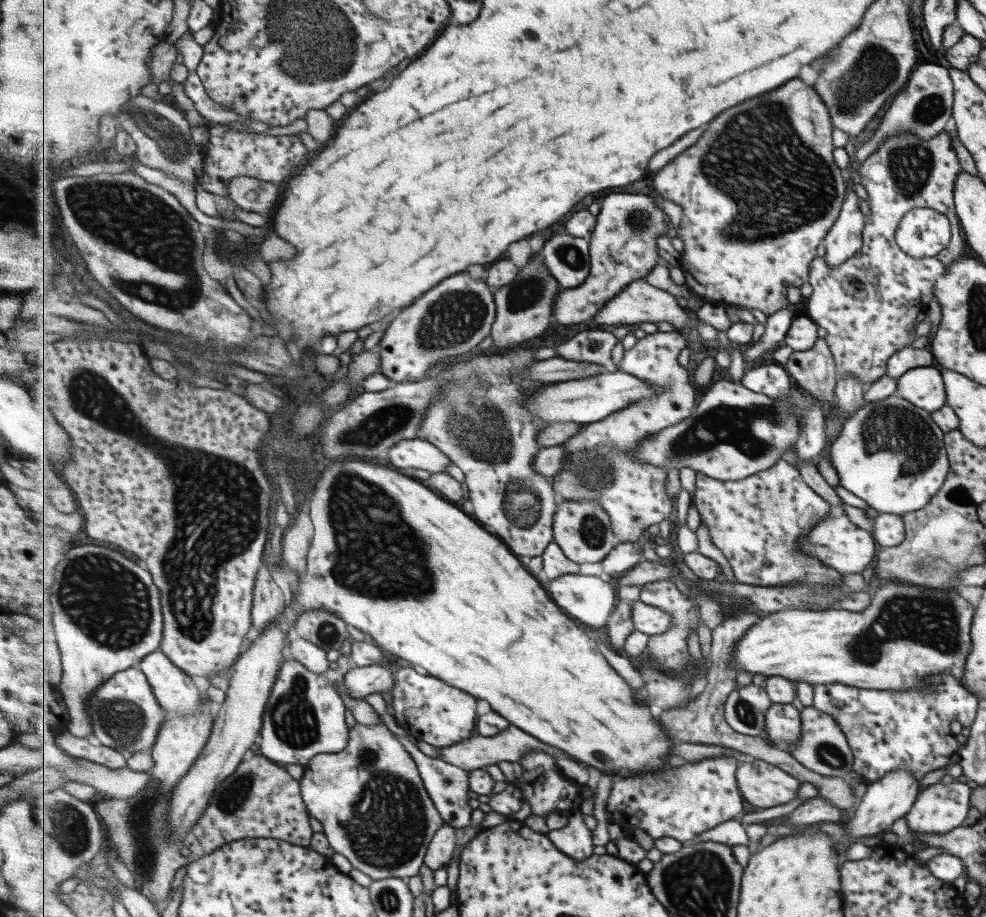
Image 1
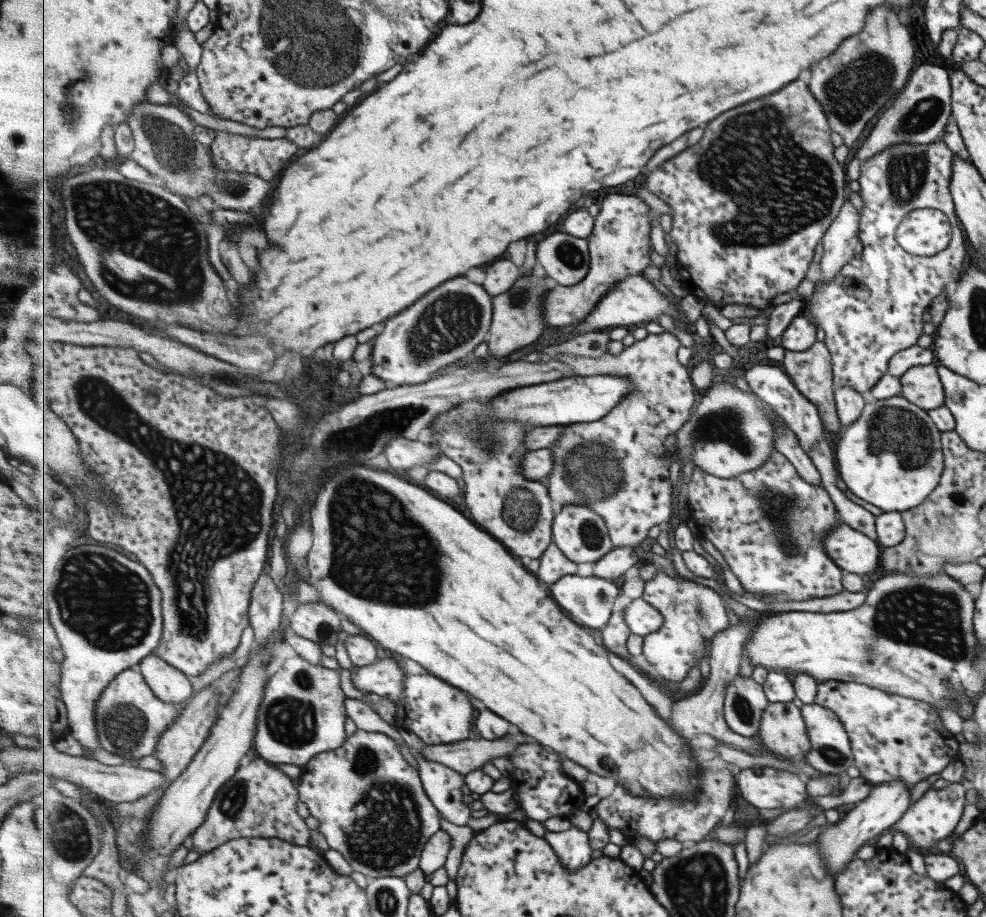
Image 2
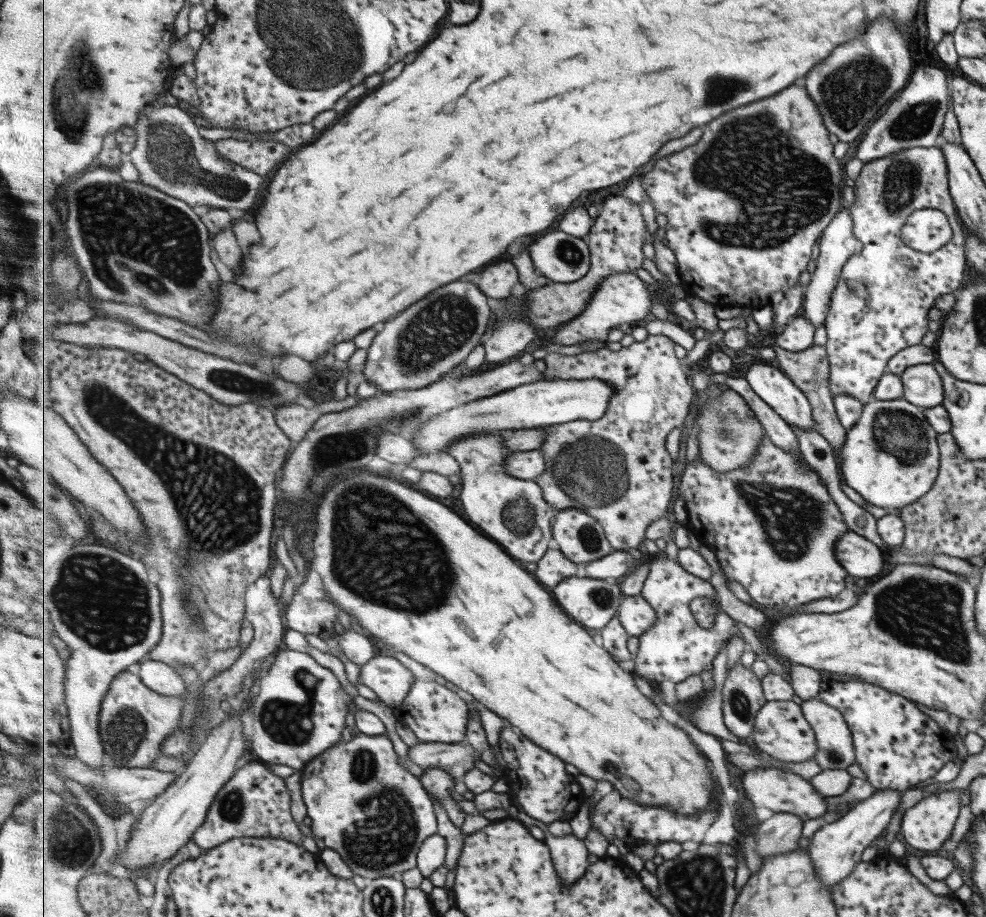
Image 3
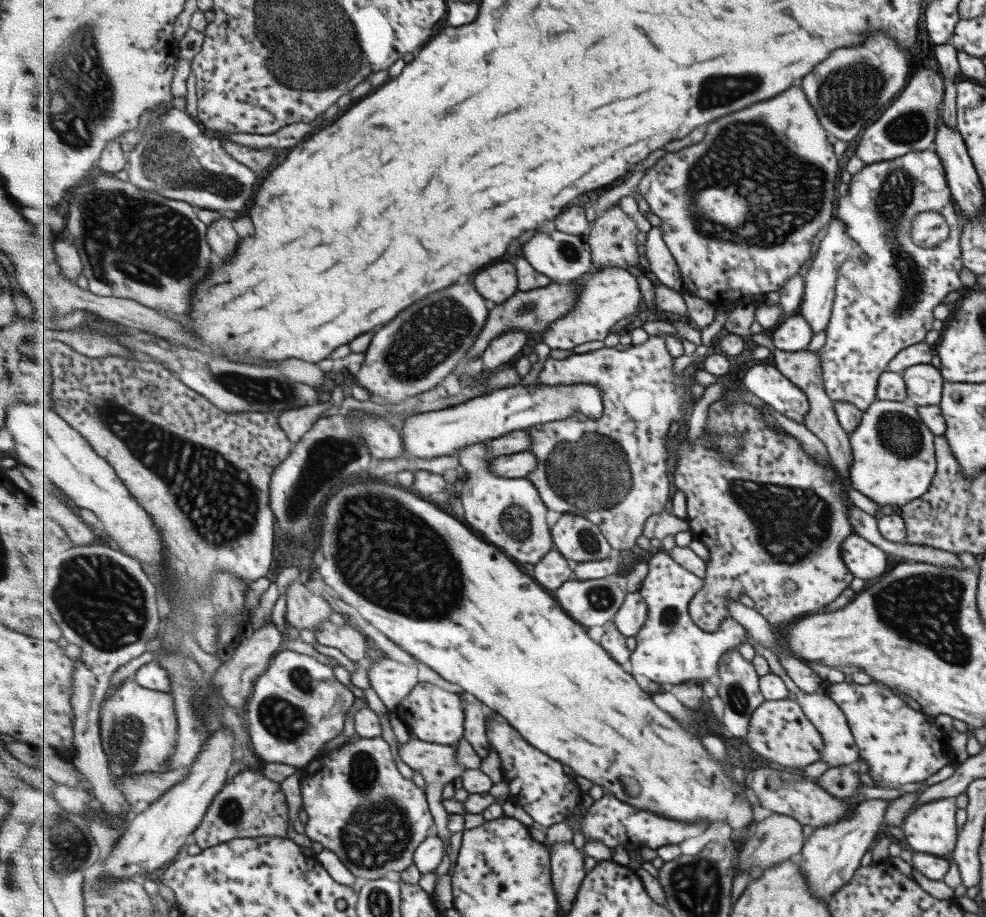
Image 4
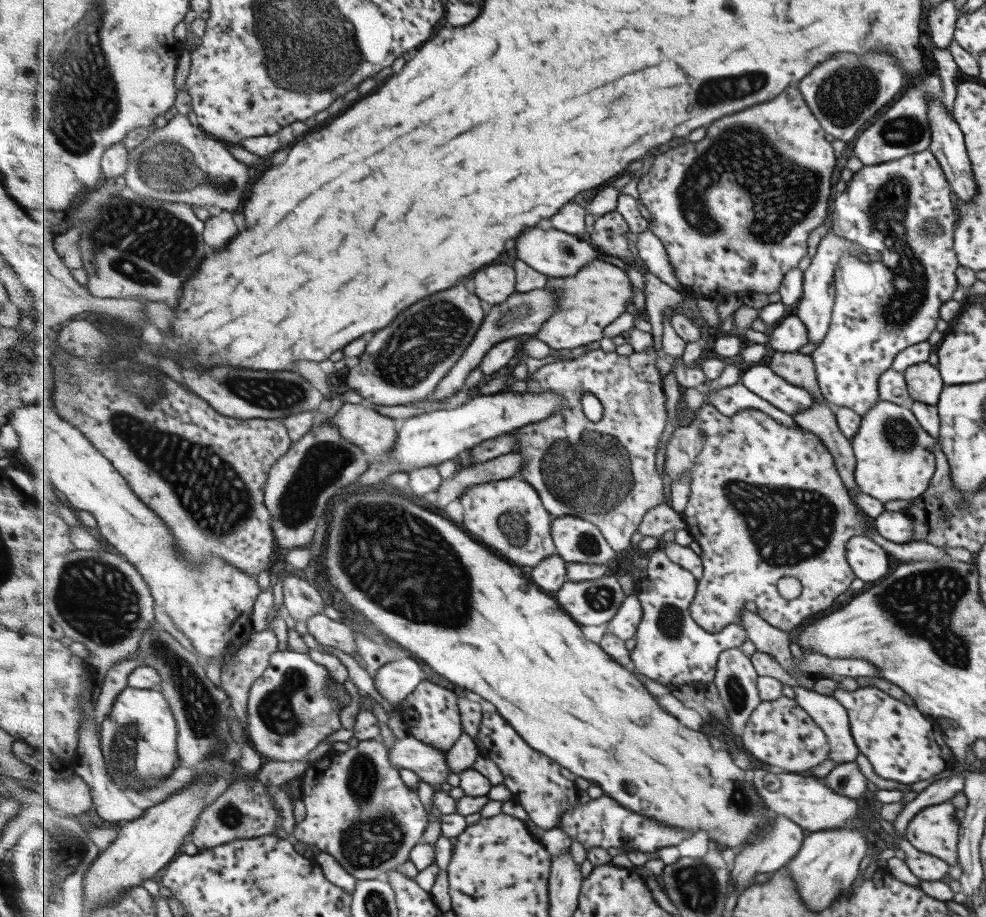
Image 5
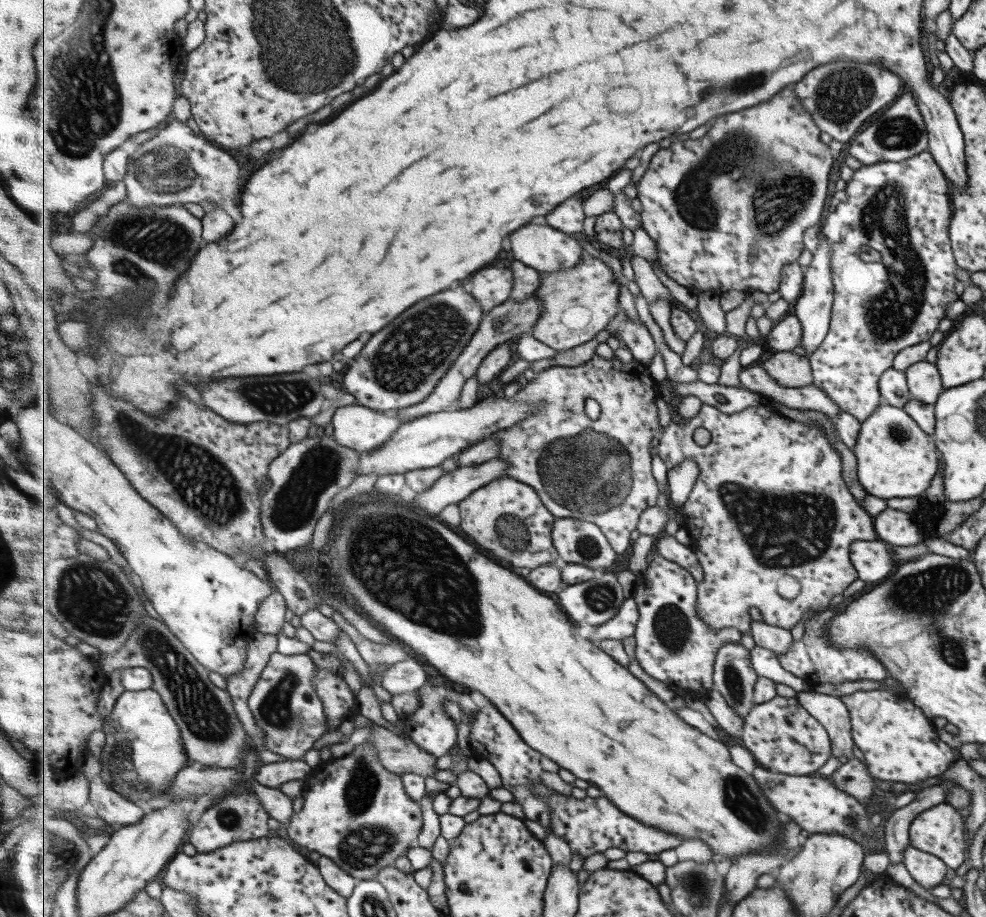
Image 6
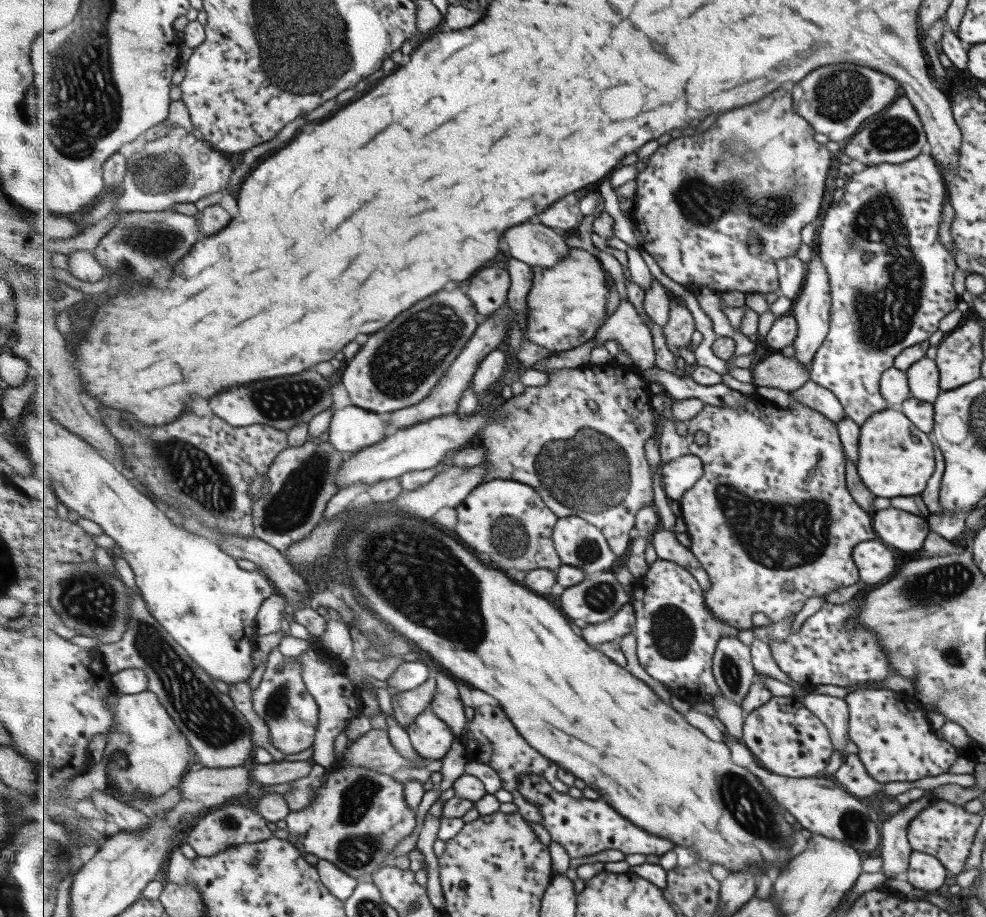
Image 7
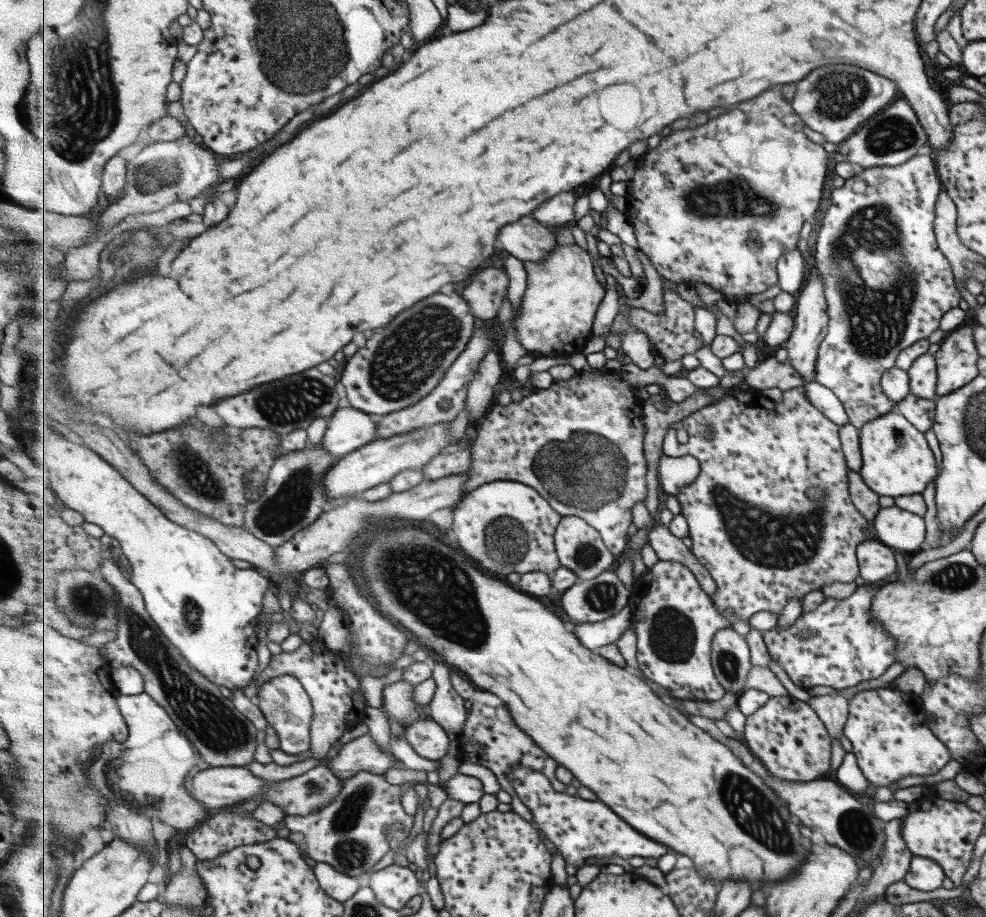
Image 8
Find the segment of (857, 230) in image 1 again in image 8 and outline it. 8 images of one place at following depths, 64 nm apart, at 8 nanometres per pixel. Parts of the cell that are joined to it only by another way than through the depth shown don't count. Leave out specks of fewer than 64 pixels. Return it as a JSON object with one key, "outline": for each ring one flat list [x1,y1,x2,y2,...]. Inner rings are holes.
{"outline":[[813,265,810,270,809,280,807,284,801,288,801,292,797,295,798,303,793,311,795,329,793,329,793,336,784,344,784,348,788,353,788,361,793,364,795,370,799,370,803,383,813,382,815,376,815,360,817,358,817,350,821,339,827,332,828,317,825,315,825,292,817,274,817,268]]}

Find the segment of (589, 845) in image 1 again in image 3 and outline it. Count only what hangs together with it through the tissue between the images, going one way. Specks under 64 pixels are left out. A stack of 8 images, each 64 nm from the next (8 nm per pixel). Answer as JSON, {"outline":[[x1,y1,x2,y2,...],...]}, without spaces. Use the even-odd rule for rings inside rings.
{"outline":[[514,804,509,806,507,814,510,818,519,820,524,826,537,826,547,834,545,841,552,851,557,874,567,886,573,886,575,882,579,882,579,878,585,876,587,868,590,866,589,855,591,852,583,839,577,838,572,832,559,837,551,835,545,823,528,816,521,806,517,807]]}

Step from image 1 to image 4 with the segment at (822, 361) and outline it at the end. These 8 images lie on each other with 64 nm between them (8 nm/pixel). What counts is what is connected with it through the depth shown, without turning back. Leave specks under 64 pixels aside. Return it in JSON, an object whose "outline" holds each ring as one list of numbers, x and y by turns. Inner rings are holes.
{"outline":[[751,333,751,340,757,345,766,347,772,352,774,357,774,365,777,370,780,370,791,382,794,382,808,400,808,412,803,417,803,426,807,427,807,430,811,434,815,434,823,444,825,444,825,450,829,454,829,460,831,460,831,466,840,475,845,482,849,480,849,466,851,466,851,447,849,447,848,434,840,427,840,423,835,420,835,414,833,414,833,408,831,408,831,402,829,402,829,396,825,394,824,390,824,375,821,374,821,358,817,358,817,350,800,350,797,352,785,352,785,350,779,350,777,346,772,342,771,336,760,333]]}

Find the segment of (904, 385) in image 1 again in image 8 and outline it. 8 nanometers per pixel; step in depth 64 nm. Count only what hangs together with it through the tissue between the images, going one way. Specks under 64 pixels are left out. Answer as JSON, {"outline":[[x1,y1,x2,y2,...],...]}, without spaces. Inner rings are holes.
{"outline":[[925,352,918,356,908,366,906,373,911,394,919,398,934,400,937,374,933,355]]}

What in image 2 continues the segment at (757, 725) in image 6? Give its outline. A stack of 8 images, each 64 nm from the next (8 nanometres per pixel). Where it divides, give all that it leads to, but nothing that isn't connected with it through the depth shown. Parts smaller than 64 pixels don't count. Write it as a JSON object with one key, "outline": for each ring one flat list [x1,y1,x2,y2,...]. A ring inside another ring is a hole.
{"outline":[[770,702,763,711,761,730,759,731,761,742,767,746,767,751,783,756,783,759,796,759,797,756,805,756,809,752,809,737,807,727,801,718,801,707,793,702]]}

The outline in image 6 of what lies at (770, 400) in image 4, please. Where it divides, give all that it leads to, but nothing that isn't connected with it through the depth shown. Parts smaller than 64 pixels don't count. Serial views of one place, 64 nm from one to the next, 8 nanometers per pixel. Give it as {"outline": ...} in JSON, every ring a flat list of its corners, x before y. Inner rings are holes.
{"outline":[[762,365,741,369,738,376,745,388,786,407,799,410,815,410,825,414,831,420,839,414,839,406,825,396,825,392,813,384,801,388,779,386,777,380]]}

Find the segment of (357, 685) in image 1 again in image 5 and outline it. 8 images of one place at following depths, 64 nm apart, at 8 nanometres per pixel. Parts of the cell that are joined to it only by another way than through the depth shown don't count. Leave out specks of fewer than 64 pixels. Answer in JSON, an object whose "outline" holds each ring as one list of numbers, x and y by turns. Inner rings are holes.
{"outline":[[414,656,389,662,375,674,374,686,378,692,397,710,399,702,403,702,415,688,423,682,423,672,427,668]]}

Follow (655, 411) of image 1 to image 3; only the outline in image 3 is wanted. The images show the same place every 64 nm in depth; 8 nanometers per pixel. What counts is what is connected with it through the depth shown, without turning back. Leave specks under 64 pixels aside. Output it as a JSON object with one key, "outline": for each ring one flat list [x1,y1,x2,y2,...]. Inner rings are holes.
{"outline":[[649,335,643,341,637,341,627,347,621,348,619,351,613,351,607,349,605,346,597,351,585,351,576,355,565,355,555,353,549,353,545,356,545,364,547,375,545,380,603,380,607,384,611,384,615,388,615,393,609,401,609,409,603,418,599,421,587,422,585,419,565,422,556,425,549,425,548,427,539,428,547,430,547,437,545,437,545,443,543,443,543,456,545,456,545,464,547,464,547,471,543,475,537,477,537,484,545,490,545,500,558,511,563,511,569,508,577,508,577,510,585,510,589,517,595,518,599,523,602,523,604,532,608,536,609,542,612,544,614,551,625,551,629,548,639,548,641,543,645,540,645,532,649,528,651,522,663,517,669,517,667,510,671,506,671,500,673,500,673,490,675,490,675,480,673,480,673,458,671,454,667,452,667,436,673,428,679,428,683,426,683,422,687,420,689,416,689,407,693,404,693,399,697,391,694,388,693,382,689,382,687,378,685,366,679,362,680,358,677,358,675,343,669,336,665,335]]}

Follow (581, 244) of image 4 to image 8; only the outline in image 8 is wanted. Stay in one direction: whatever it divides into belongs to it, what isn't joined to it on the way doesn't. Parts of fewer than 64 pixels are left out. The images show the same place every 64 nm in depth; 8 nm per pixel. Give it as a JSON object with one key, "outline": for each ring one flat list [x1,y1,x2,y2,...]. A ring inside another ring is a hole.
{"outline":[[527,216,501,228,499,242,510,255,522,261,543,261,559,247,555,232,549,232,547,225]]}

